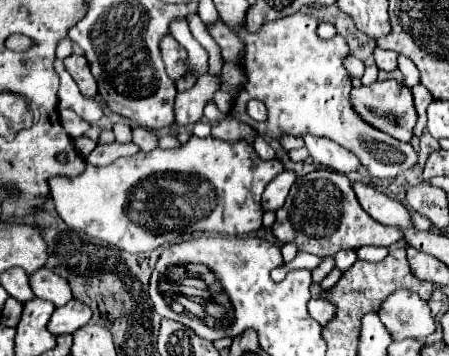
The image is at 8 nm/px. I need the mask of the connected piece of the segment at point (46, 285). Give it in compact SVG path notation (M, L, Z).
M41 268L35 274L31 274L29 282L31 282L31 290L37 298L49 300L55 306L65 306L69 300L73 300L67 280L47 268Z

